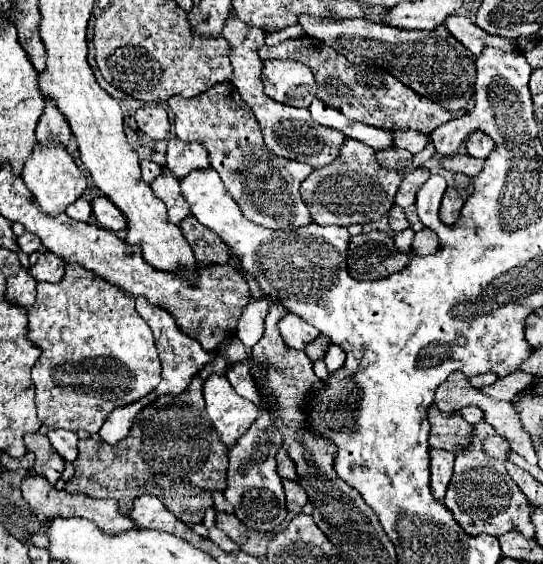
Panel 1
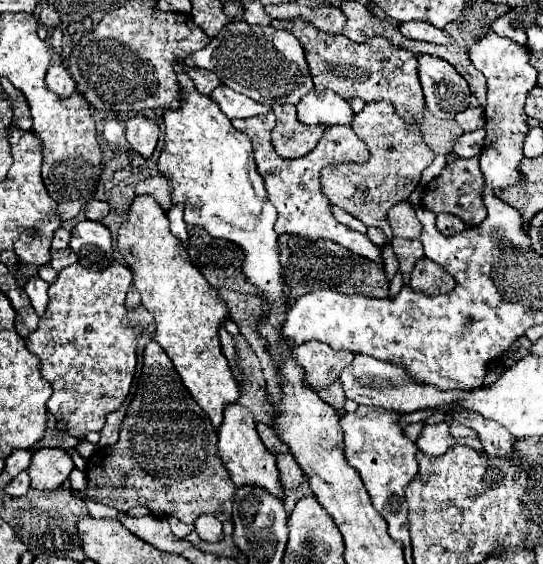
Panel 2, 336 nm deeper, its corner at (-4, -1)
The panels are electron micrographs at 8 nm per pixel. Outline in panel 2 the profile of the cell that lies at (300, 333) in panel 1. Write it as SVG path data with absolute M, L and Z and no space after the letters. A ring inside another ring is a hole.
M306 342L302 346L294 346L292 356L296 364L304 370L306 386L316 392L334 384L342 368L352 362L350 352L336 352L322 342Z

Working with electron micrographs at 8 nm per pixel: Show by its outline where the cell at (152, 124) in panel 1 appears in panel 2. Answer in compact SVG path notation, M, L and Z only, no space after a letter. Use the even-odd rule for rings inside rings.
M132 116L126 122L126 140L144 158L150 158L158 144L158 124L146 116Z

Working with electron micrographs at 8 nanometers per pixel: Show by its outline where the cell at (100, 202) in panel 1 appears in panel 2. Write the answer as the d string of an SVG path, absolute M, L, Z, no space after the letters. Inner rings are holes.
M90 200L88 204L86 204L86 208L84 208L86 212L86 218L88 220L94 220L94 222L100 222L106 214L108 214L108 210L110 210L110 206L108 206L108 202L100 202L100 200Z

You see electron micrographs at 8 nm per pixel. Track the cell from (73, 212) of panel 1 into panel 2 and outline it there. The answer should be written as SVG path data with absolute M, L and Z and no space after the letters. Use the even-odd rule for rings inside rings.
M82 220L72 230L70 248L76 252L78 262L90 270L104 270L114 264L112 234L100 222Z

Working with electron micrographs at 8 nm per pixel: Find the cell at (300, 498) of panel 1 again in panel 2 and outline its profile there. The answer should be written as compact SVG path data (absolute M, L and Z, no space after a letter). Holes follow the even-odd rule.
M290 452L286 454L276 454L276 462L278 462L278 470L280 470L280 482L286 490L290 488L298 488L302 484L302 468L296 464L294 456Z

